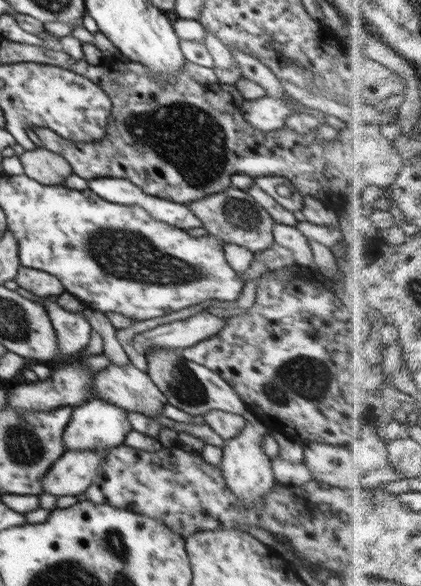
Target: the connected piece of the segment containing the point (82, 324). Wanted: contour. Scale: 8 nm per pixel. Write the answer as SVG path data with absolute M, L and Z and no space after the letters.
M39 296L39 299L57 332L59 353L53 359L65 363L69 357L81 353L89 345L93 327L82 312L67 311L47 297Z

